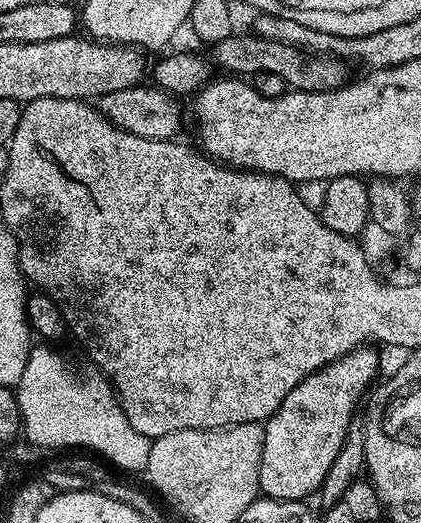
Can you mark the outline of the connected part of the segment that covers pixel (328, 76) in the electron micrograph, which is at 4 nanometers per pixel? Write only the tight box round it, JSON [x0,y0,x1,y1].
[210,35,349,93]

